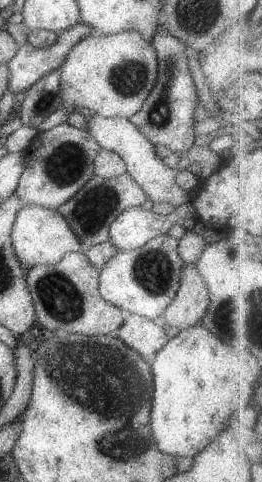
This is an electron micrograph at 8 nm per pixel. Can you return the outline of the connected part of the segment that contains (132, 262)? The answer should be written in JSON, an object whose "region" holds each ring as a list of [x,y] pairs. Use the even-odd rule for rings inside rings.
{"region":[[[167,233],[147,240],[142,246],[129,251],[118,251],[99,269],[98,292],[116,308],[157,320],[174,298],[179,285],[183,262],[177,251],[178,241]]]}

